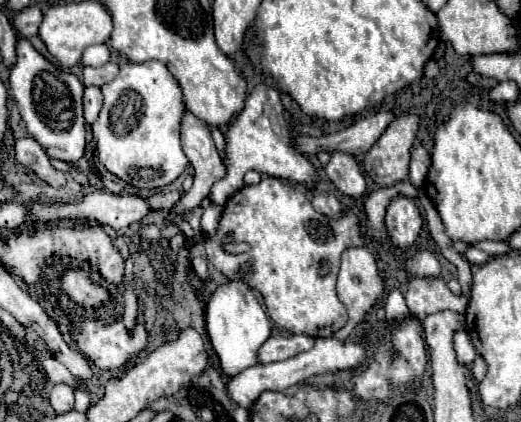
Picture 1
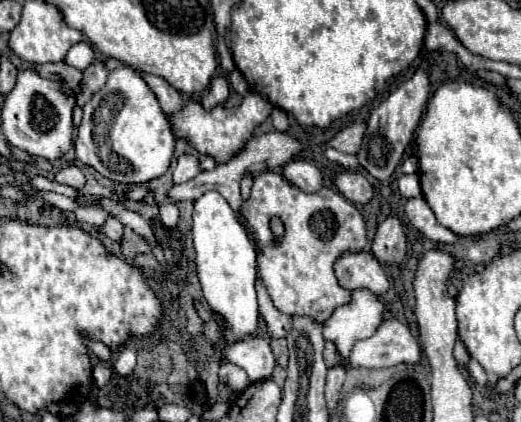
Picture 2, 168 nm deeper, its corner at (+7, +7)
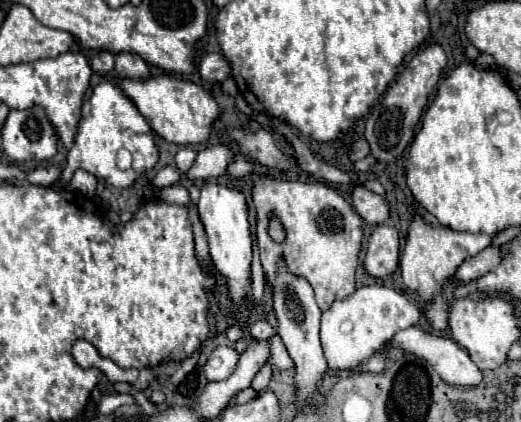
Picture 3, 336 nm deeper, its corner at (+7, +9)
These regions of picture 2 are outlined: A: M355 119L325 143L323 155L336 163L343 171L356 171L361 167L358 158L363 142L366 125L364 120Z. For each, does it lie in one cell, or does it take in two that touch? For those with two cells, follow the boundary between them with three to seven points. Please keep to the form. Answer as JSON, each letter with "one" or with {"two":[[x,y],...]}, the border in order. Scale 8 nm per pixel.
{"A":{"two":[[325,146],[329,145],[343,153],[353,153],[356,155]]}}

